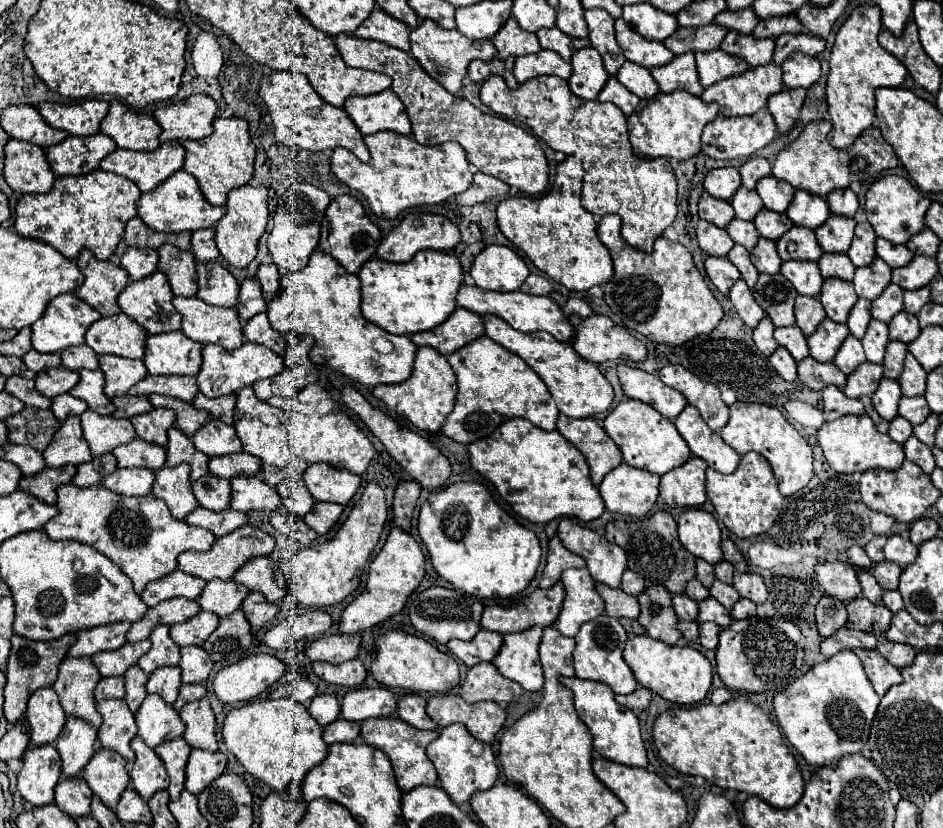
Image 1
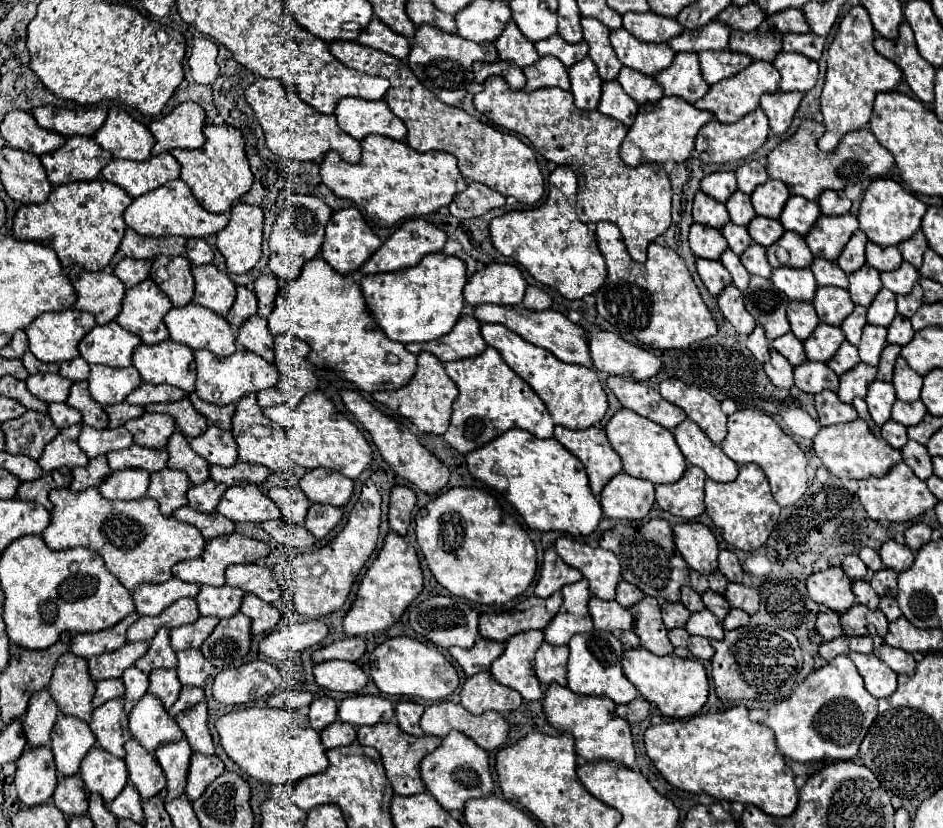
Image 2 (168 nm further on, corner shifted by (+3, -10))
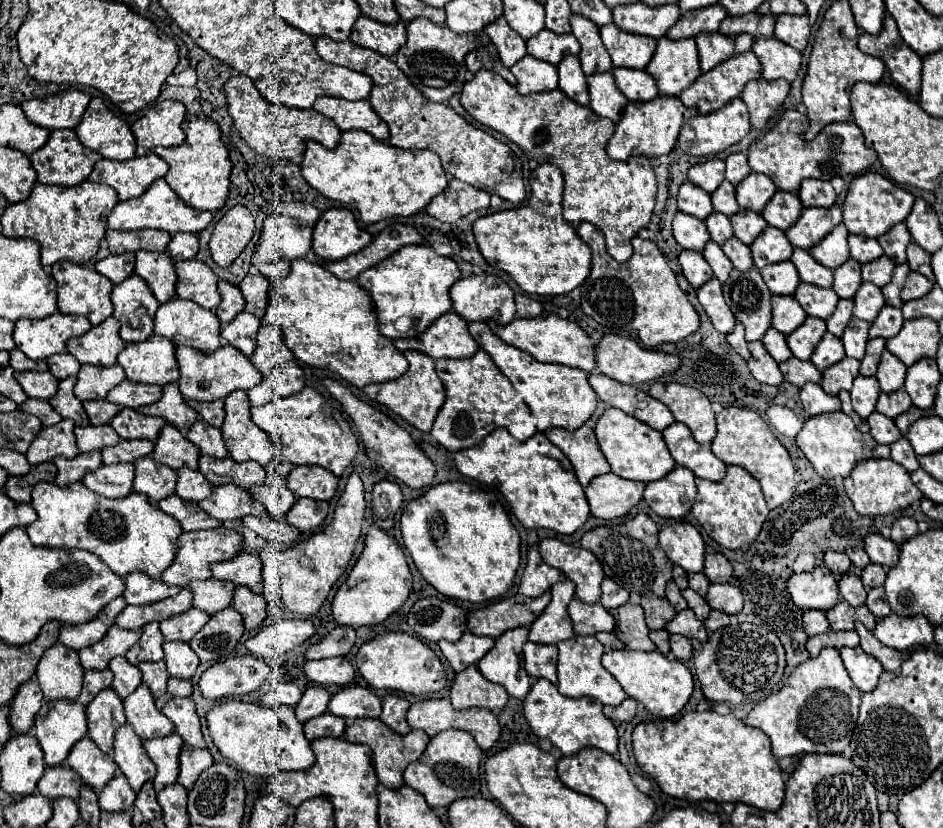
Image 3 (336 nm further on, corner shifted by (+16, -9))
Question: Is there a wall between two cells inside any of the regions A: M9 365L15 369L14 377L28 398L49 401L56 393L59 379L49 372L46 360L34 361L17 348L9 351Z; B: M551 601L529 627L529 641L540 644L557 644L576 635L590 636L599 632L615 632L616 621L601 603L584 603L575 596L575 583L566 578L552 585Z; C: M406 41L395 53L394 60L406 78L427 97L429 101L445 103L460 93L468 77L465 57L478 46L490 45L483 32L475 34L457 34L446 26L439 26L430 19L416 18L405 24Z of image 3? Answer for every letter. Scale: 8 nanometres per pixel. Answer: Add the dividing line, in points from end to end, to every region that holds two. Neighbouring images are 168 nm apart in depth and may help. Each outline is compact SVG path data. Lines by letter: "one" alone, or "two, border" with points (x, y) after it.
A: two, border (15, 371), (32, 370), (48, 371)
B: two, border (575, 596), (567, 604), (567, 612), (574, 633)
C: one

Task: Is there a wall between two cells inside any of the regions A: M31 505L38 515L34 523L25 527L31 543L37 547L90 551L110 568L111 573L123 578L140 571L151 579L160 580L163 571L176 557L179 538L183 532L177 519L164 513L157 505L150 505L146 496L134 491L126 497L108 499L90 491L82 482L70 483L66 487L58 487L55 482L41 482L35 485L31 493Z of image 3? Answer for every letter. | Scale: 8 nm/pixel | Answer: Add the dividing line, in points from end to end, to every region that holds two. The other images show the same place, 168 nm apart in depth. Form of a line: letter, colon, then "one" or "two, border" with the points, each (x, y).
A: one

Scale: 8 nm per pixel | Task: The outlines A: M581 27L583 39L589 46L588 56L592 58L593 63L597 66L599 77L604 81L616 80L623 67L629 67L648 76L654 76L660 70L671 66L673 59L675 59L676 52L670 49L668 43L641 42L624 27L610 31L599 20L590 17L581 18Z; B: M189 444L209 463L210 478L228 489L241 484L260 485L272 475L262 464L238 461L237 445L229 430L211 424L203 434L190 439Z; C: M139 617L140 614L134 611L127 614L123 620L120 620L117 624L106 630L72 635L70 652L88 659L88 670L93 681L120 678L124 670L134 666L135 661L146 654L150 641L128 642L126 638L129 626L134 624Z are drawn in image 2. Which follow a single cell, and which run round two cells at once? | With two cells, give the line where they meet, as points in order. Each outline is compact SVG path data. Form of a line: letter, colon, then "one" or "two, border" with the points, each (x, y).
A: two, border (610, 31), (610, 44), (616, 57), (624, 66)
B: two, border (237, 462), (226, 466), (210, 465)
C: two, border (127, 642), (113, 651), (95, 654), (88, 659)

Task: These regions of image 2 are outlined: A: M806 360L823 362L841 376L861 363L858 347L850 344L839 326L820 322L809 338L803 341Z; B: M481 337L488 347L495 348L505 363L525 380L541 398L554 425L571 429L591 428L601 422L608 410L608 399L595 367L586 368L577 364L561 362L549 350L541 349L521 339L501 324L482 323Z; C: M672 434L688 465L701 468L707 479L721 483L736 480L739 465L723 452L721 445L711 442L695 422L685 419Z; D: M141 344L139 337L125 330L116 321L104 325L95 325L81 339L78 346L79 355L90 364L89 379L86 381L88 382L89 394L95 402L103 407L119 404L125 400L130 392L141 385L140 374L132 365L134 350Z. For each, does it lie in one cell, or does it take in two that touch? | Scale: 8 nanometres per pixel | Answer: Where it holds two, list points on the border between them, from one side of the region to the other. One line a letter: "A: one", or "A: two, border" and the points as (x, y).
A: two, border (845, 338), (832, 356), (825, 362)
B: one
C: one
D: two, border (90, 364), (102, 363), (113, 367), (131, 365)

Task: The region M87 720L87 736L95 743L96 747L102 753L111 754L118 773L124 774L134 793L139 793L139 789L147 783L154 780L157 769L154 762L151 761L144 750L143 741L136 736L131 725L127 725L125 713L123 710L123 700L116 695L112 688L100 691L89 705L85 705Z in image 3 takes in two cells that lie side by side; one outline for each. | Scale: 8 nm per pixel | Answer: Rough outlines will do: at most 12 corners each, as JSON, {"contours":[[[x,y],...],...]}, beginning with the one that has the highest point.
{"contours":[[[112,688],[85,705],[87,736],[113,754],[114,734],[127,724]],[[131,725],[114,734],[112,756],[134,793],[154,780],[154,762]]]}

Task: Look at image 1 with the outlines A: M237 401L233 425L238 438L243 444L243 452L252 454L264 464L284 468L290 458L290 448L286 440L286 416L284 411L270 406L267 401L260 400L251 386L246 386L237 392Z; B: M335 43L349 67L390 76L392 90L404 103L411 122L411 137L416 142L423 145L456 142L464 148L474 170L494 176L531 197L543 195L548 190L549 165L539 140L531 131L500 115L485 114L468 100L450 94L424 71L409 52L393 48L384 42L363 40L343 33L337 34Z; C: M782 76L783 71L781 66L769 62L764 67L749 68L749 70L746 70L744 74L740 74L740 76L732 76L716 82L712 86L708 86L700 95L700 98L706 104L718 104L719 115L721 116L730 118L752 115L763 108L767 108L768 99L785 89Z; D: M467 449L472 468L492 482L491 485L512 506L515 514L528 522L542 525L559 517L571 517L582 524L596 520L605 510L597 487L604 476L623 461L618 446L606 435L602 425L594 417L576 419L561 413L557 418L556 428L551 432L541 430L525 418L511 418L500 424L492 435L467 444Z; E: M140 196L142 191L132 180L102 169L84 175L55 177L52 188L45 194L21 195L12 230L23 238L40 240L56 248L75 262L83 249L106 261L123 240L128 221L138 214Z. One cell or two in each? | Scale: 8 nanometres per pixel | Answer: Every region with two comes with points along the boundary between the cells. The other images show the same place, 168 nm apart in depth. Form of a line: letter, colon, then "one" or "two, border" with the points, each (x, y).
A: one
B: one
C: one
D: two, border (554, 429), (583, 456), (588, 466), (589, 478), (596, 487)
E: one

